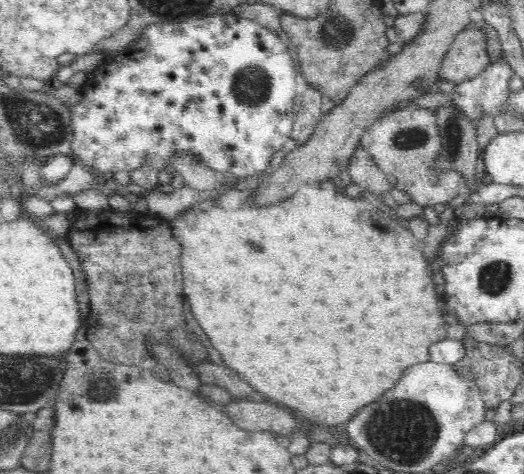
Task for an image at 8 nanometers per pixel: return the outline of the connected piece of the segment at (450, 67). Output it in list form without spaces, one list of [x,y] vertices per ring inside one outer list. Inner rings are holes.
[[[466,27],[458,32],[456,39],[442,60],[439,78],[455,85],[478,77],[489,65],[484,30]]]

